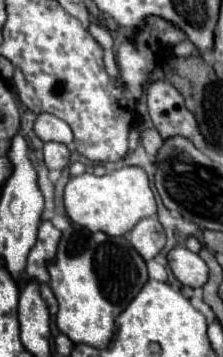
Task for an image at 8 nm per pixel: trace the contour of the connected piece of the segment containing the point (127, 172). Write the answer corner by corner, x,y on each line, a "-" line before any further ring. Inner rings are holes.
125,166
105,176
81,174
71,178
65,186
65,208
67,208
67,216
75,224
91,232
105,232
109,236
123,236
141,218
149,218
157,214
155,196
153,190
149,188
149,178
145,170
137,166

